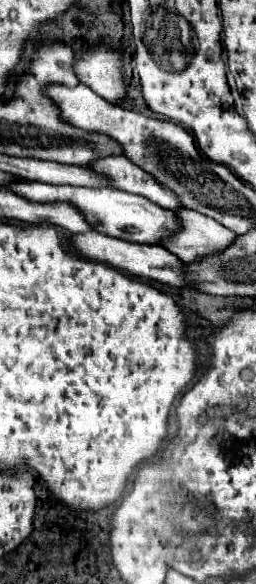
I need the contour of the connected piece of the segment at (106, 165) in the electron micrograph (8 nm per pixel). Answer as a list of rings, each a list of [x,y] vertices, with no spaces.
[[[108,156],[92,162],[90,166],[96,172],[104,172],[114,182],[116,188],[122,188],[130,194],[142,194],[144,198],[154,200],[154,204],[160,204],[162,208],[168,210],[182,208],[174,192],[166,192],[166,188],[162,188],[158,180],[154,180],[148,172],[142,172],[138,164],[130,164],[130,160],[126,160],[124,156]]]

